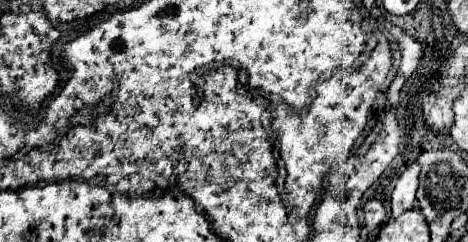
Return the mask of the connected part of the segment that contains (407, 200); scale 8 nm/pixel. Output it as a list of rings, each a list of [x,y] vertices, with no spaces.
[[[414,162],[408,170],[404,170],[392,190],[392,218],[398,218],[406,210],[412,210],[416,204],[416,188],[418,188],[420,164]]]

